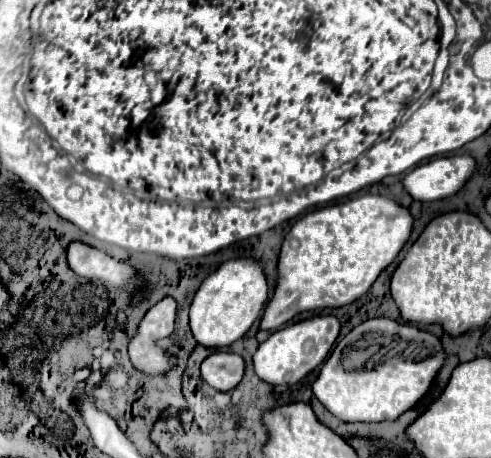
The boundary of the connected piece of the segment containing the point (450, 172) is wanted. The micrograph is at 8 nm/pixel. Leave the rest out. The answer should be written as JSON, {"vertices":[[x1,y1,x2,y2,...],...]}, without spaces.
{"vertices":[[467,154,435,158,411,170,405,176,403,184,413,200,443,200,457,194,467,184,467,180,473,178,475,166,475,158]]}

